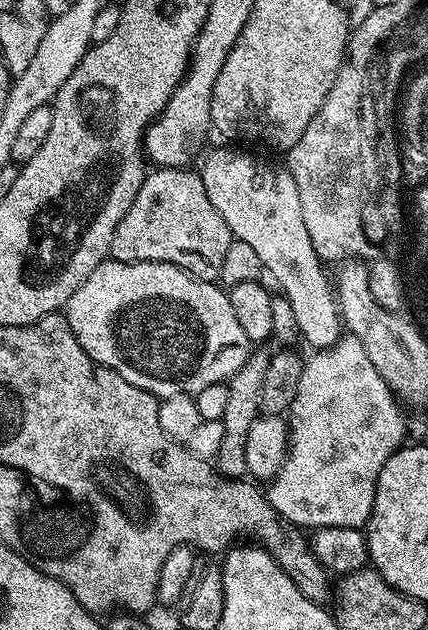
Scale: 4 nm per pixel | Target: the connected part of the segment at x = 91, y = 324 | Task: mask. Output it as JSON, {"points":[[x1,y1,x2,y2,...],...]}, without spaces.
{"points":[[108,260,93,268,81,288,73,292,65,317,73,336,77,336,77,344,85,348,89,357,105,368,113,368,117,376,125,376,129,384,137,384,137,388,158,399,178,394,194,396,209,384,226,383,253,353,253,343,237,324,227,295,222,285,202,282,173,264]]}

